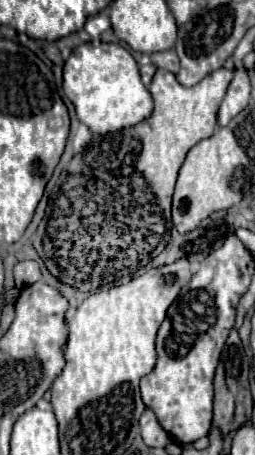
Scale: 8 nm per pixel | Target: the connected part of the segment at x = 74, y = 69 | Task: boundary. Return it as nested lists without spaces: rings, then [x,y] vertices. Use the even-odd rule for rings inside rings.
[[[82,43],[64,63],[64,93],[74,103],[78,119],[96,135],[130,129],[152,115],[154,103],[144,87],[136,59],[118,43]]]

